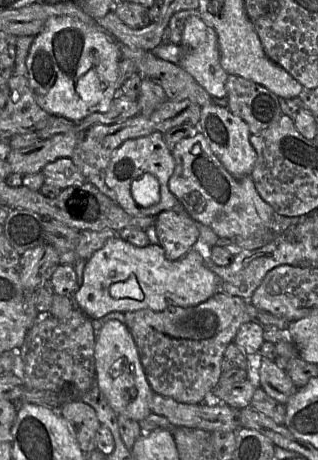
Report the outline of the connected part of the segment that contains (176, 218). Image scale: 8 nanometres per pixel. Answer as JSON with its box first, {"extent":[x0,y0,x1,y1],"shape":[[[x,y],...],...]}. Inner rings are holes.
{"extent":[154,208,200,259],"shape":[[[178,208],[165,211],[154,220],[159,245],[167,258],[180,259],[200,244],[198,223],[185,211]]]}

